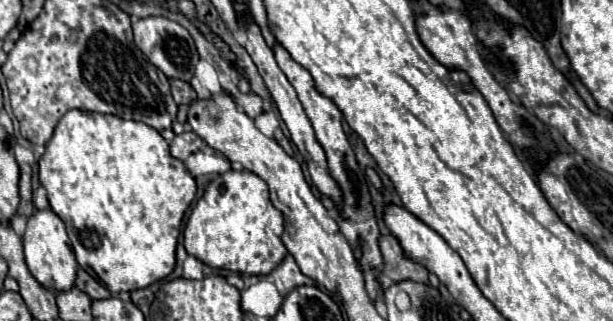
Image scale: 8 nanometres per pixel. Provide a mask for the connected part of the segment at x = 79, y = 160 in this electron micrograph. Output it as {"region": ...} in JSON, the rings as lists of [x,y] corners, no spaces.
{"region":[[[70,110],[66,112],[60,122],[54,128],[54,136],[50,138],[44,156],[39,162],[39,182],[46,188],[48,194],[48,202],[50,208],[64,220],[76,260],[80,264],[80,268],[84,268],[88,274],[92,274],[94,278],[98,278],[112,294],[118,292],[132,292],[138,288],[146,288],[162,278],[166,278],[174,266],[176,266],[176,242],[180,236],[180,226],[182,226],[182,218],[184,212],[188,210],[188,206],[192,204],[192,200],[196,198],[196,182],[192,178],[192,174],[186,170],[182,160],[172,158],[170,150],[168,150],[168,142],[160,136],[160,132],[156,132],[152,126],[146,126],[144,122],[136,122],[136,120],[122,120],[118,116],[112,114],[96,114],[96,112],[82,112],[82,110]]]}

